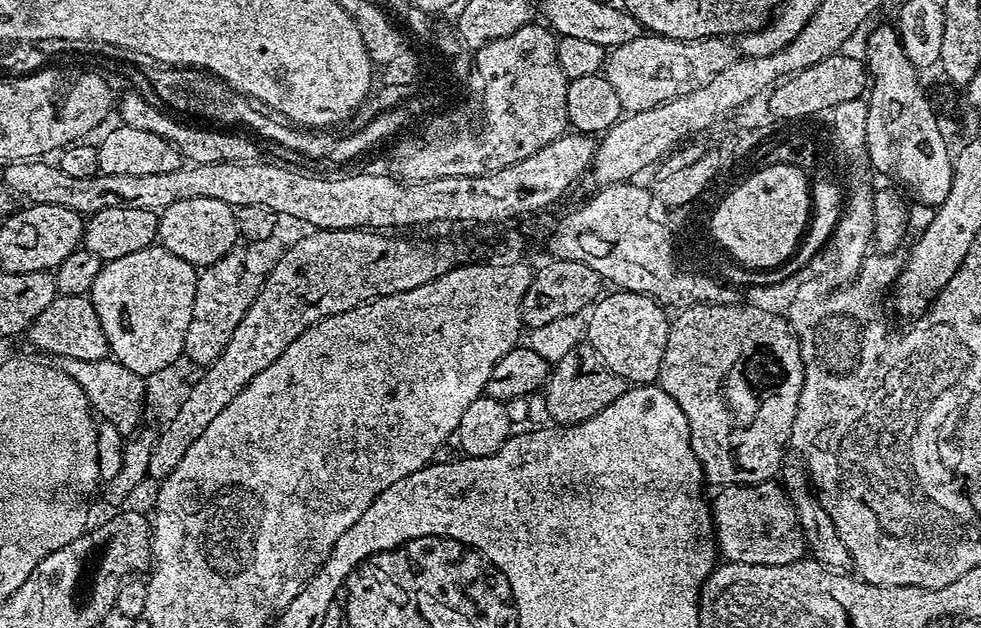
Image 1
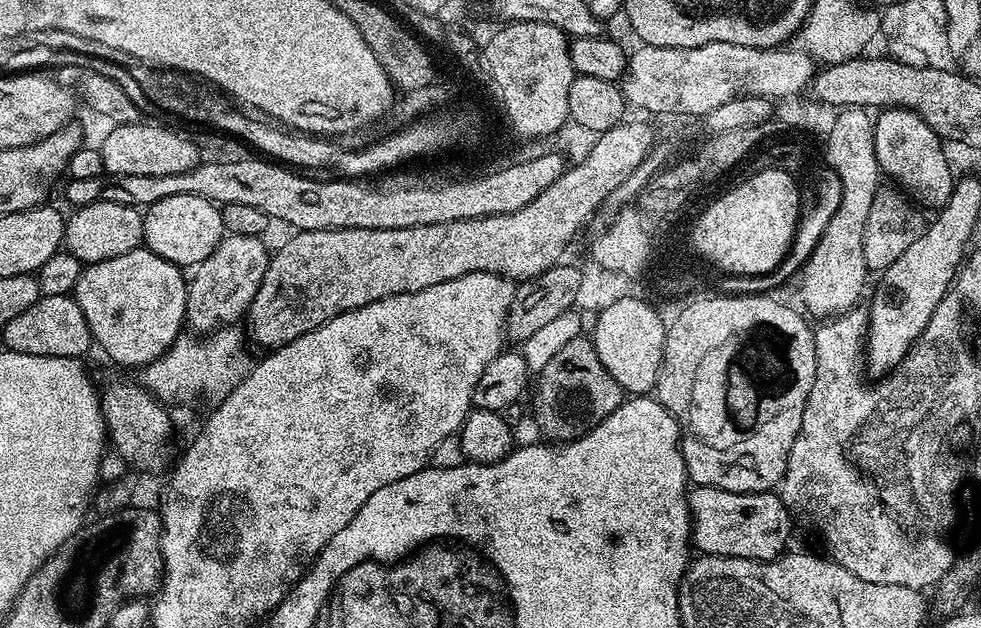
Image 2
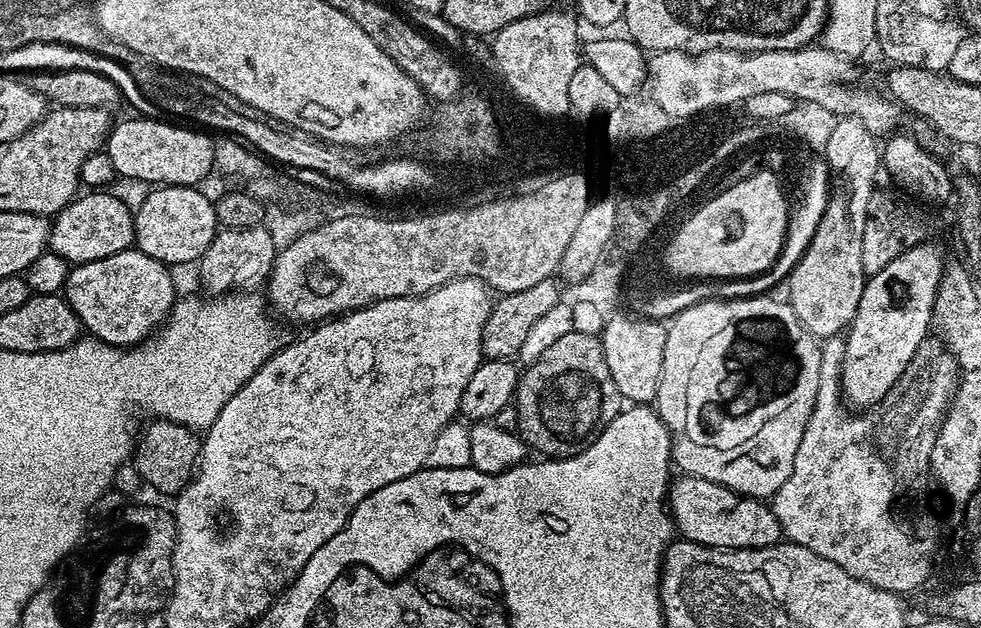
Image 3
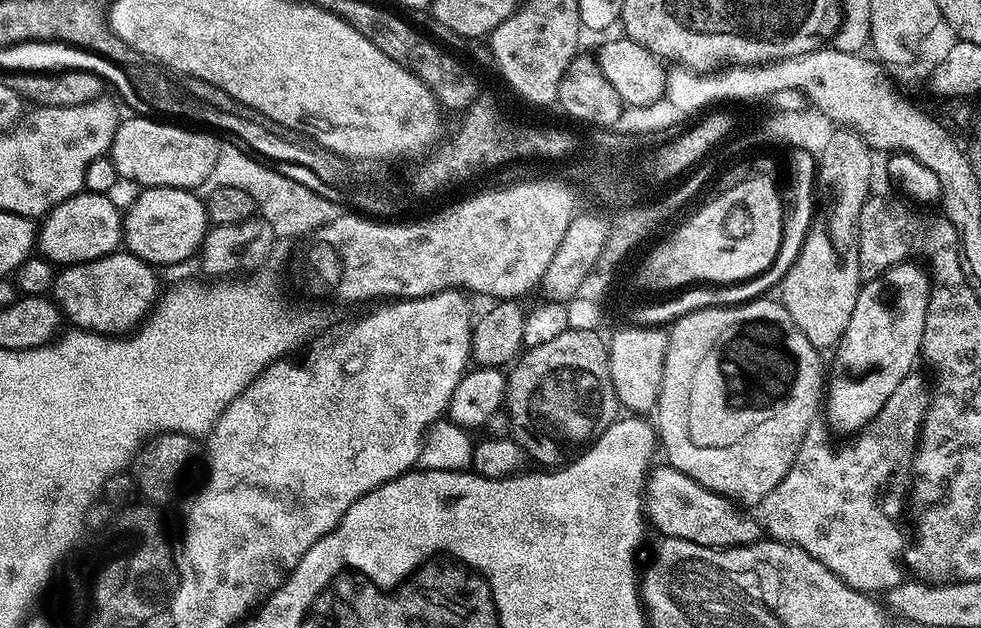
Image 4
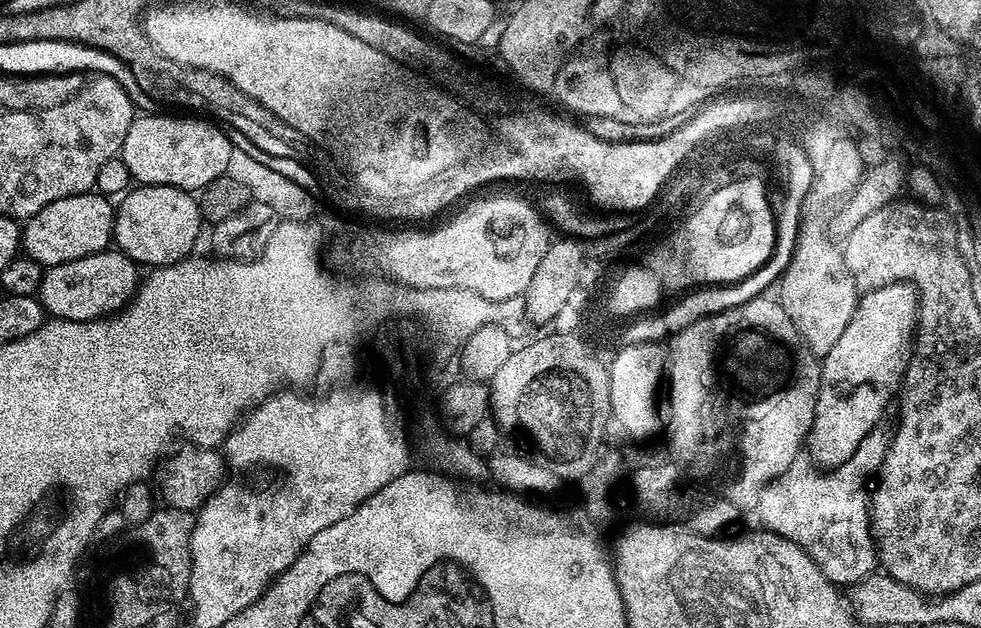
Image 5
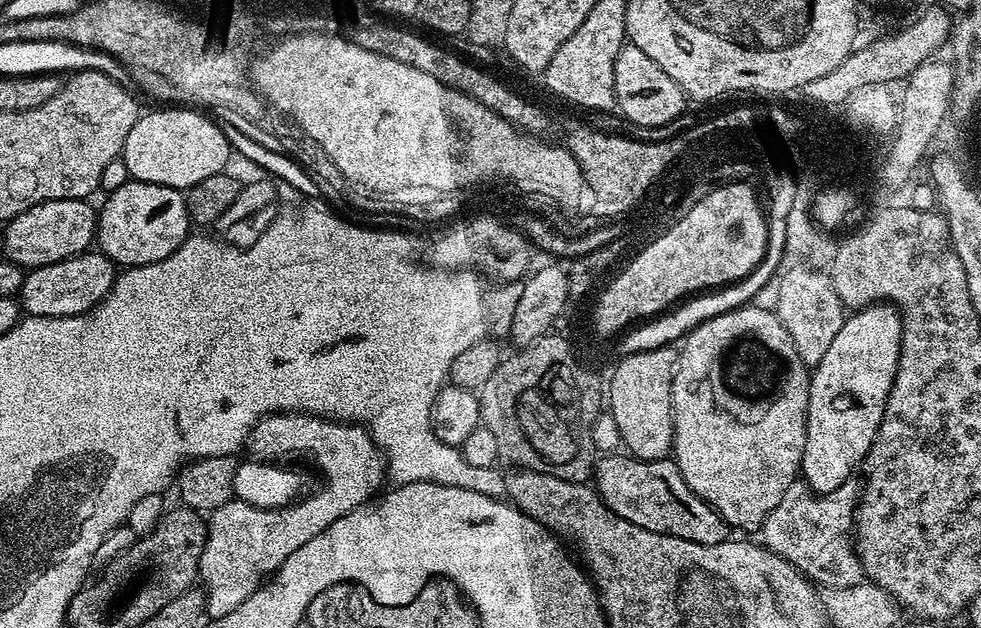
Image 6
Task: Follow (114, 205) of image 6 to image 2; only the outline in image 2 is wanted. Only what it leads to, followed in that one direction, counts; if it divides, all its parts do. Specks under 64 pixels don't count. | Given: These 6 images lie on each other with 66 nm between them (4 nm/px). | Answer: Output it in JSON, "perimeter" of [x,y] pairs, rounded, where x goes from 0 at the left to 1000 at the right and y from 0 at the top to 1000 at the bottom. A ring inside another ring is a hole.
{"perimeter":[[[177,309],[177,315],[165,315],[165,322],[157,322],[147,338],[146,393],[169,411],[169,417],[182,420],[188,430],[214,411],[229,374],[227,336],[215,318],[198,309]]]}

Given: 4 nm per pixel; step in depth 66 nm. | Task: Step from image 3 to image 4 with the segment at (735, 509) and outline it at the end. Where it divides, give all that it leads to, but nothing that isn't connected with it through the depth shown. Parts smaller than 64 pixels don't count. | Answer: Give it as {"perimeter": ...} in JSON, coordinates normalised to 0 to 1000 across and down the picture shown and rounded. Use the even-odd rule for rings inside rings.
{"perimeter":[[[684,742],[677,745],[666,744],[662,750],[660,766],[656,772],[656,806],[659,811],[660,826],[667,839],[673,846],[674,855],[686,854],[702,860],[716,869],[725,873],[755,873],[758,866],[769,866],[777,854],[777,834],[770,820],[757,815],[757,807],[751,806],[740,790],[733,790],[731,783],[724,782],[720,774],[707,768],[699,755],[695,755],[691,747]]]}

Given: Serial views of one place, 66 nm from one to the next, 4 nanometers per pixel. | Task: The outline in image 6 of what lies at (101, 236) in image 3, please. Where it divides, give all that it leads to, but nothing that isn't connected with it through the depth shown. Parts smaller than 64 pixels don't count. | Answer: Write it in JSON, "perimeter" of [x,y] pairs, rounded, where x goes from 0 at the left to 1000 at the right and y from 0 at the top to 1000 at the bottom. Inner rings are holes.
{"perimeter":[[[52,318],[31,328],[22,341],[18,341],[3,358],[4,363],[4,401],[3,406],[15,420],[19,420],[25,430],[42,427],[55,417],[63,417],[72,408],[82,408],[95,393],[98,381],[98,354],[100,338],[93,331],[90,318]]]}

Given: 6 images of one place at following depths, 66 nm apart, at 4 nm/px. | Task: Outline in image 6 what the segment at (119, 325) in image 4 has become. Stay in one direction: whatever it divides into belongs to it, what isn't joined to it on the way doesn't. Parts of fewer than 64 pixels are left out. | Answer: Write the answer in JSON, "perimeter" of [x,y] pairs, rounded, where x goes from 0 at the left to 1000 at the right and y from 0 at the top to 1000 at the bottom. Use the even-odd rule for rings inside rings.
{"perimeter":[[[91,398],[82,408],[72,408],[63,417],[34,427],[25,438],[18,482],[31,503],[74,503],[92,494],[114,459],[120,438],[119,422],[115,420],[105,401]]]}

